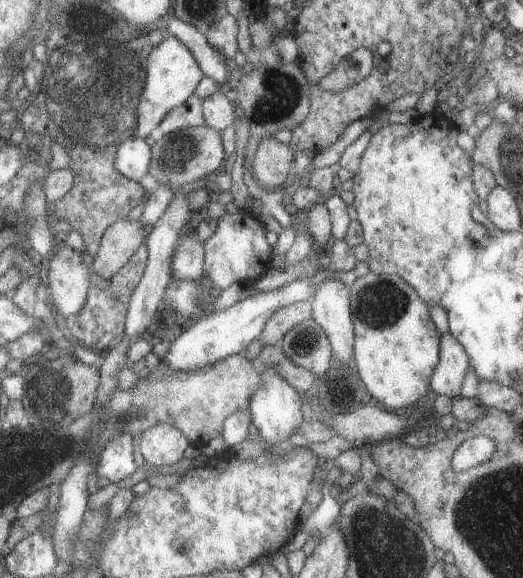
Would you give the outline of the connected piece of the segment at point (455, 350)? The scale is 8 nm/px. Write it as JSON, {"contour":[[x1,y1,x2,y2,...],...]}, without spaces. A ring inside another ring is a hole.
{"contour":[[446,331,440,337,440,361,432,375,432,393,434,395,454,395,462,389,462,379,470,367,468,353,464,347]]}

